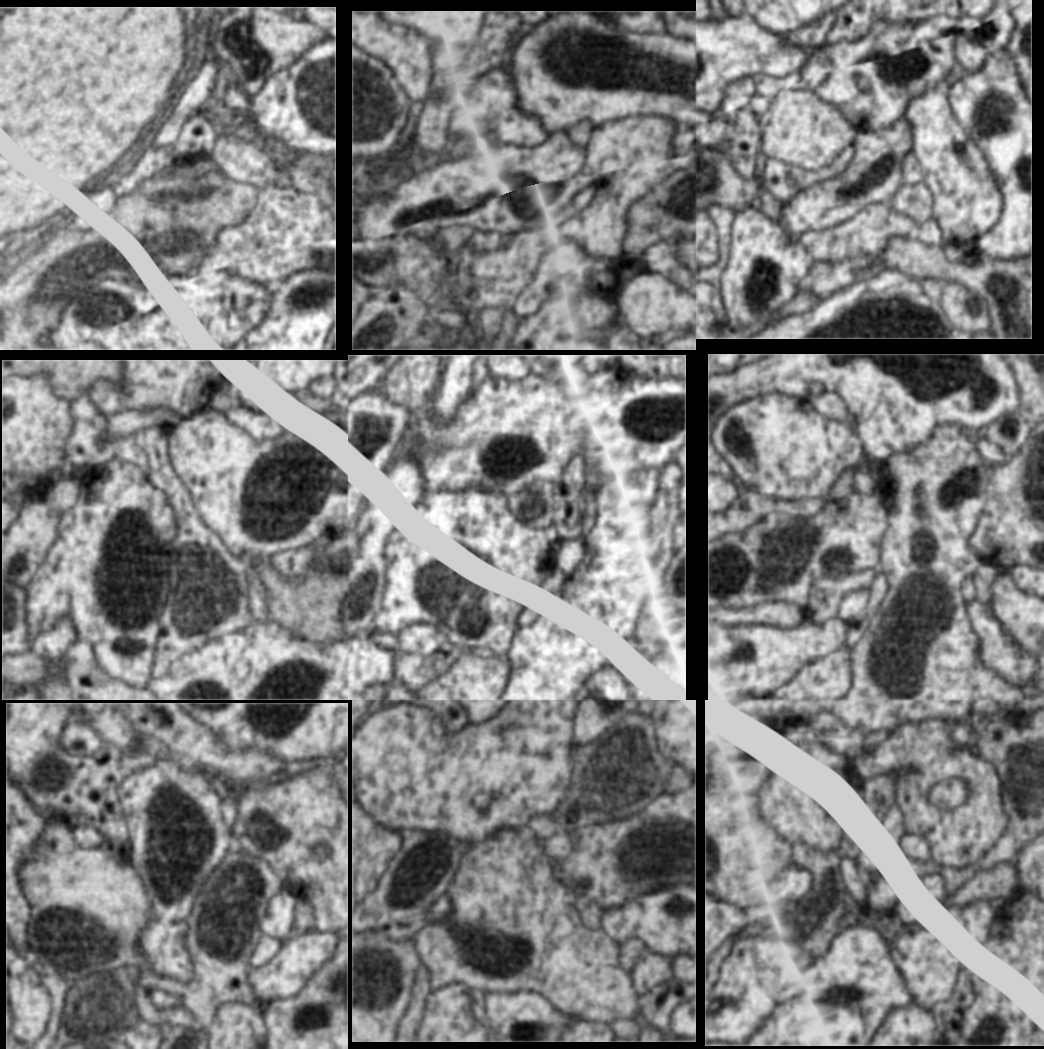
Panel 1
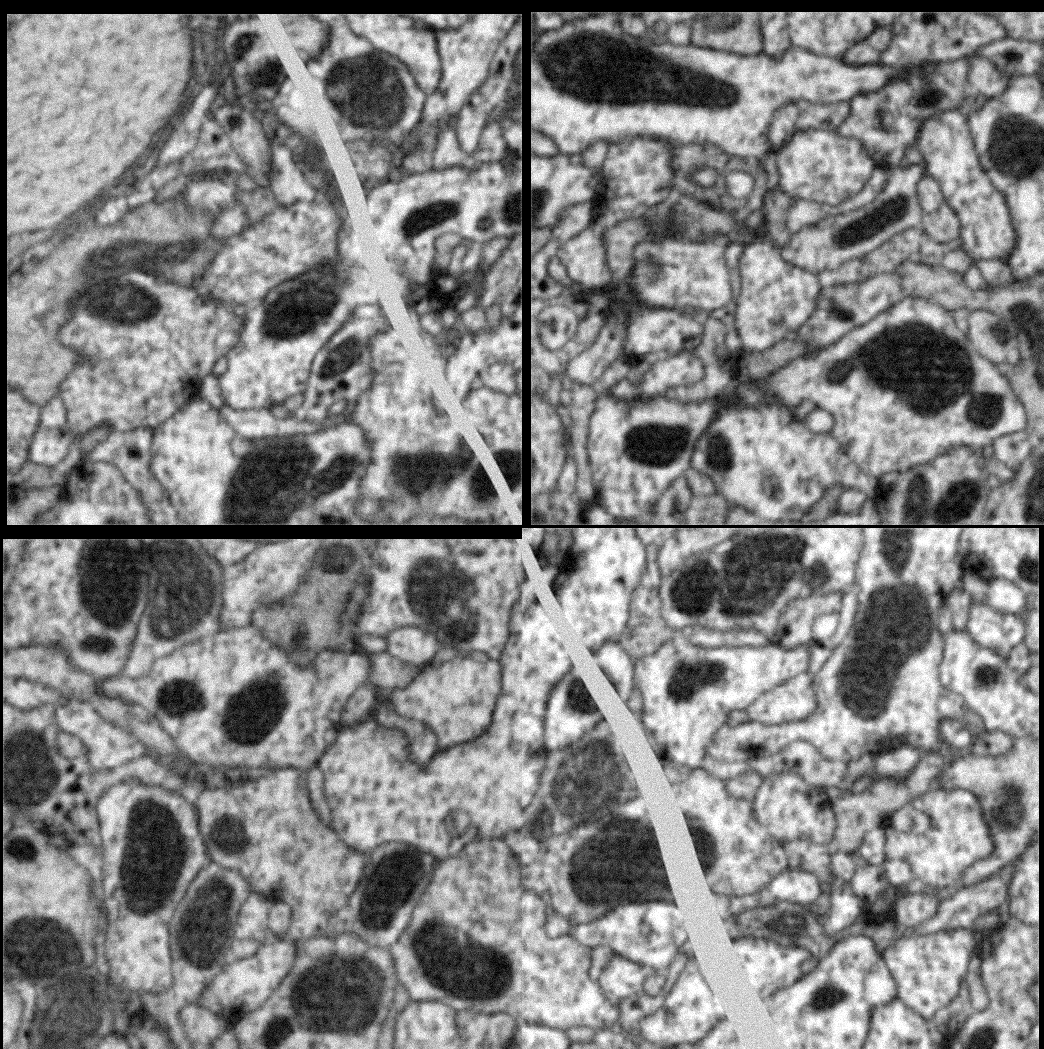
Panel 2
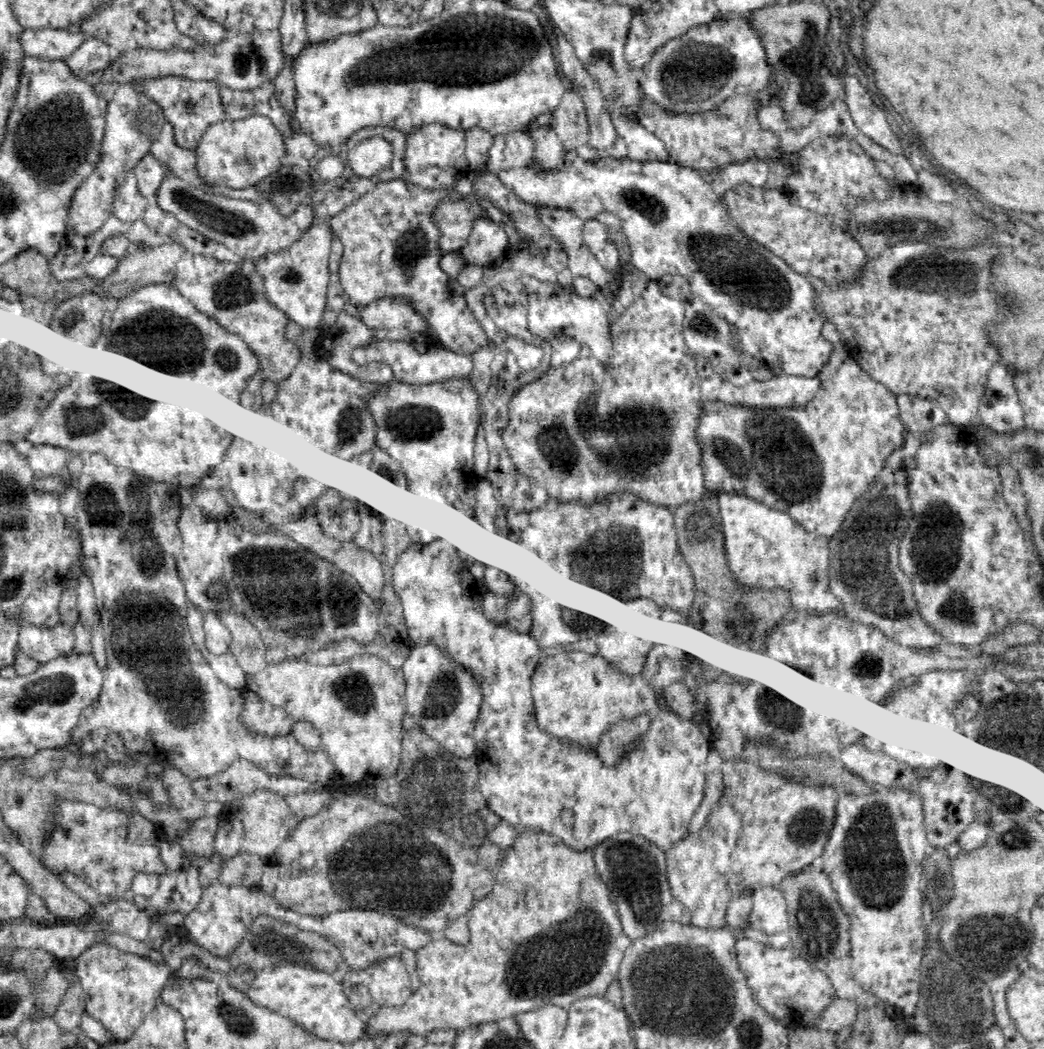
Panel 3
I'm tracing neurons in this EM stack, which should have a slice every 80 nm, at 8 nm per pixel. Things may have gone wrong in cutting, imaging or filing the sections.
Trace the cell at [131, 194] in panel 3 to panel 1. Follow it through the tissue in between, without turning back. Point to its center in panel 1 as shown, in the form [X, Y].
[917, 201]

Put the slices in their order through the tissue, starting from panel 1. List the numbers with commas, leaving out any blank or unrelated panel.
1, 2, 3

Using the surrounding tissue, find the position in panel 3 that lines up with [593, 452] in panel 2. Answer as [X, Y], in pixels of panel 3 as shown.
[467, 428]

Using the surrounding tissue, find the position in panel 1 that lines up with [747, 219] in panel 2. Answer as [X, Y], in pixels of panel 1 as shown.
[736, 180]

